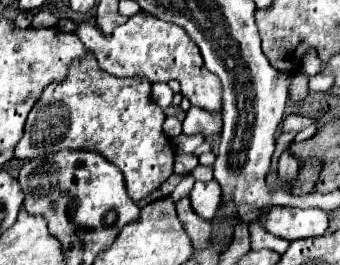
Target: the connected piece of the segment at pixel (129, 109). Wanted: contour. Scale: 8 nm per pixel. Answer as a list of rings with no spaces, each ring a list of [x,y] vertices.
[[[94,53],[72,61],[68,77],[50,83],[32,107],[24,137],[16,145],[16,159],[32,159],[60,149],[96,151],[118,165],[126,179],[128,195],[134,201],[156,191],[170,175],[174,149],[162,131],[164,111],[150,97],[150,81],[144,77],[118,79],[100,69]]]

